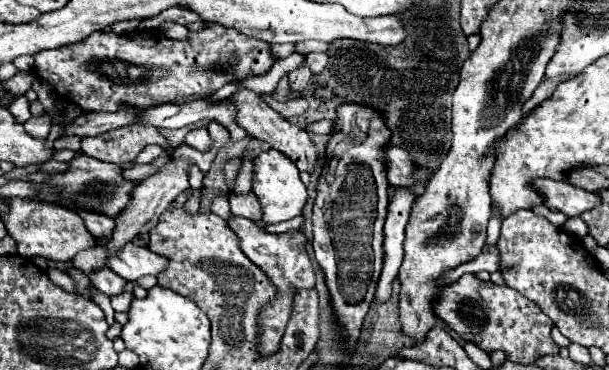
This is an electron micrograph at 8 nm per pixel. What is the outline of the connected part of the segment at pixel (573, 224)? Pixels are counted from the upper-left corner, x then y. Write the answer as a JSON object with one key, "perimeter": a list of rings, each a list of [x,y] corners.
{"perimeter":[[[579,216],[569,218],[569,220],[563,224],[563,230],[565,230],[565,232],[573,232],[573,236],[579,236],[579,238],[583,238],[585,234],[589,234],[589,226],[587,226]]]}

